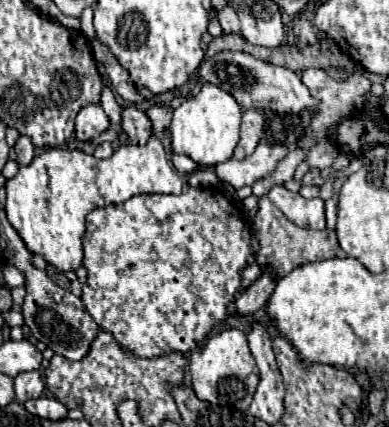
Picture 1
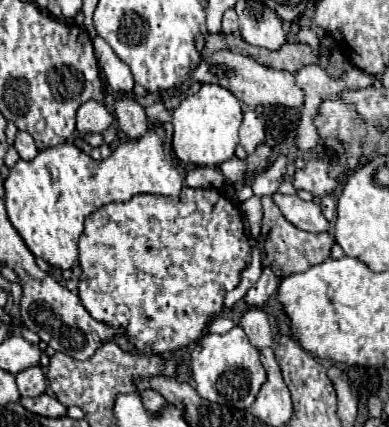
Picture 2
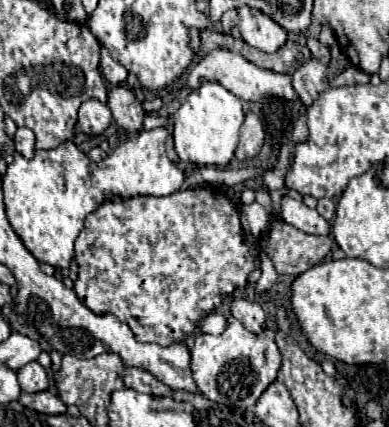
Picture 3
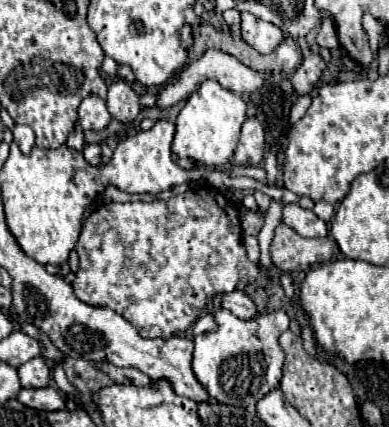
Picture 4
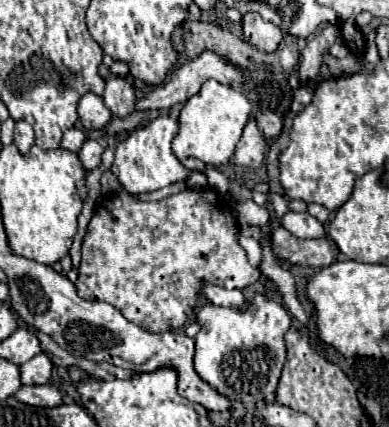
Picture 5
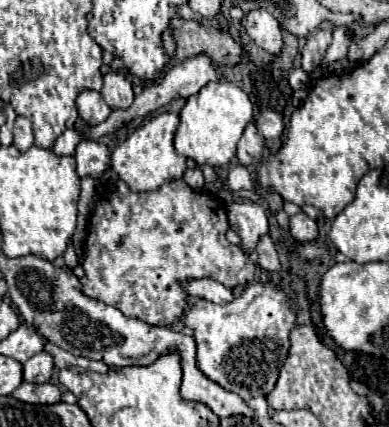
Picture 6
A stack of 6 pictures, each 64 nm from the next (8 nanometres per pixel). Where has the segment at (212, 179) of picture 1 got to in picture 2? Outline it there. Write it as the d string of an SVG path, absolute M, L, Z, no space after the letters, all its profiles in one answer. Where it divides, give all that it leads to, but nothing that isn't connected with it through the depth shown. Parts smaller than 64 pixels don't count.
M198 166L186 172L184 184L190 188L222 188L226 180L220 176L220 170L216 166Z

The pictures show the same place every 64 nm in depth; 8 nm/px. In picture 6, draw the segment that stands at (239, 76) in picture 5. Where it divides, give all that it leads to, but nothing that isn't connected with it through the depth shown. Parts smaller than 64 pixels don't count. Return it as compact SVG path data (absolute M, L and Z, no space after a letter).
M206 54L188 58L188 60L184 60L182 64L176 64L172 70L168 70L160 80L152 82L150 86L146 86L146 88L142 90L142 94L138 94L138 96L134 98L134 104L132 104L130 108L126 108L126 110L112 110L112 114L108 116L106 122L102 122L102 124L98 124L98 126L92 126L92 128L84 128L84 130L80 130L80 132L82 132L84 136L88 136L88 138L100 138L100 136L104 136L104 134L110 134L110 132L118 130L124 122L130 122L130 120L134 120L134 118L144 118L144 116L152 114L154 110L170 104L170 102L176 100L176 98L184 98L184 100L186 100L188 96L196 94L202 86L206 86L210 80L222 80L222 78L224 78L222 72L214 66L214 62L212 62Z

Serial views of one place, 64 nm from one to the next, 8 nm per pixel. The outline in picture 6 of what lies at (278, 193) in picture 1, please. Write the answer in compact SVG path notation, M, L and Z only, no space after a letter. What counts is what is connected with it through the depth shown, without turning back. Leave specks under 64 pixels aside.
M304 212L290 216L288 220L288 230L292 234L292 238L296 238L298 242L310 242L318 236L318 224L316 220L308 218Z

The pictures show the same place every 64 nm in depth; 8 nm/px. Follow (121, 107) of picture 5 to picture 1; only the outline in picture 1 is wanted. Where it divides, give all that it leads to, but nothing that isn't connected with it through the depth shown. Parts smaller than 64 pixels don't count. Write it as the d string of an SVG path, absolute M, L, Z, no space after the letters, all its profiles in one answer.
M134 106L124 108L122 128L128 134L128 138L140 146L144 146L148 142L148 138L152 136L152 122L148 120L148 116L142 110L138 110Z

